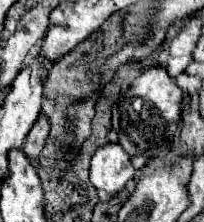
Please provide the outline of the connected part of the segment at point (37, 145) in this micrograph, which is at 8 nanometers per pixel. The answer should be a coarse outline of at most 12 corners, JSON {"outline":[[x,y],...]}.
{"outline":[[40,114],[34,128],[28,132],[24,150],[30,160],[36,160],[44,148],[50,122],[46,114]]}

